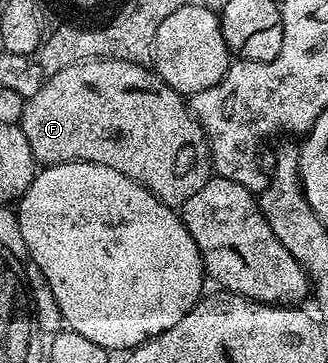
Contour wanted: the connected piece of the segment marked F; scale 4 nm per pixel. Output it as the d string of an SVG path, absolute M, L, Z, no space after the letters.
M87 59L85 63L75 63L58 73L47 76L42 89L38 89L38 93L34 93L34 97L30 97L23 107L24 112L21 113L20 119L18 118L18 126L22 129L22 133L26 133L26 141L30 141L32 156L35 157L37 164L97 163L106 165L110 169L118 169L118 173L126 173L130 181L142 185L150 193L154 193L154 197L158 197L165 205L173 209L183 208L184 203L190 201L190 197L194 197L194 193L198 193L198 189L202 189L202 185L206 185L208 179L213 178L212 154L208 148L208 138L205 137L199 121L192 114L191 106L186 102L185 96L170 89L170 85L166 85L166 81L162 81L162 77L157 75L151 66L117 59Z

